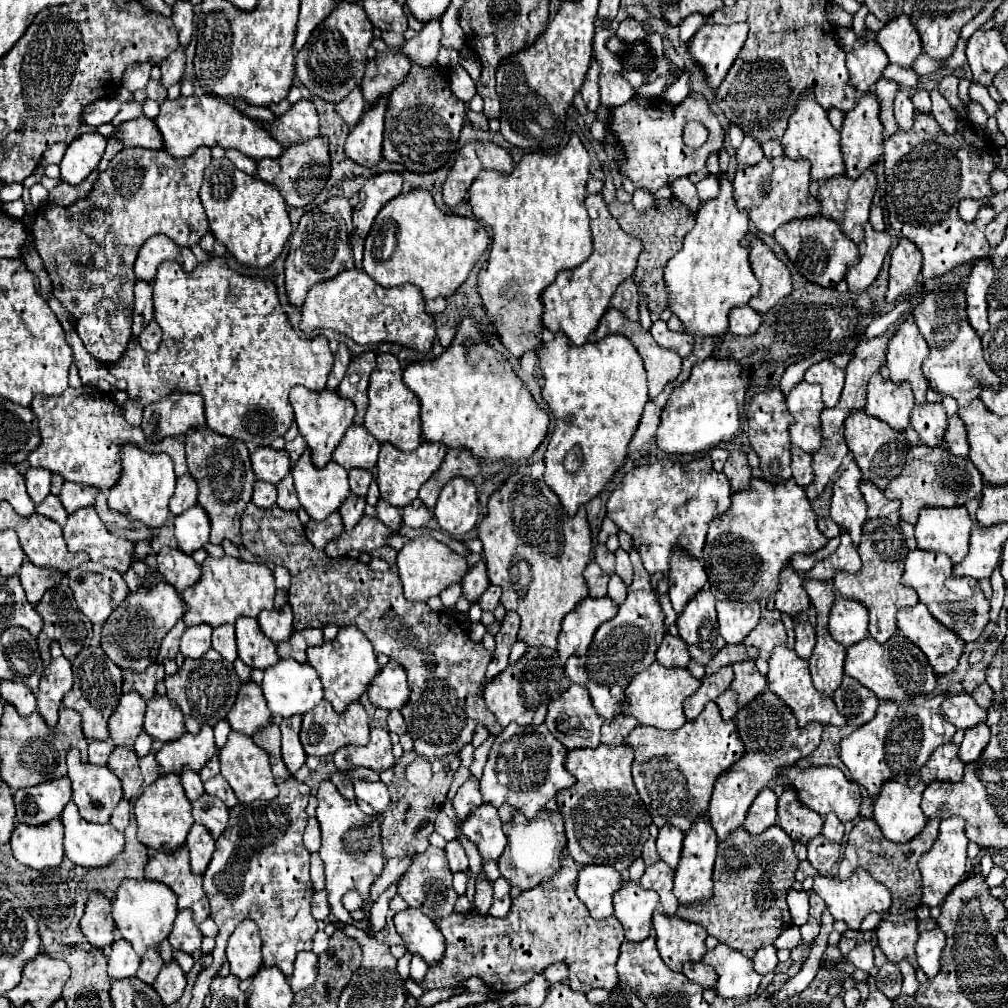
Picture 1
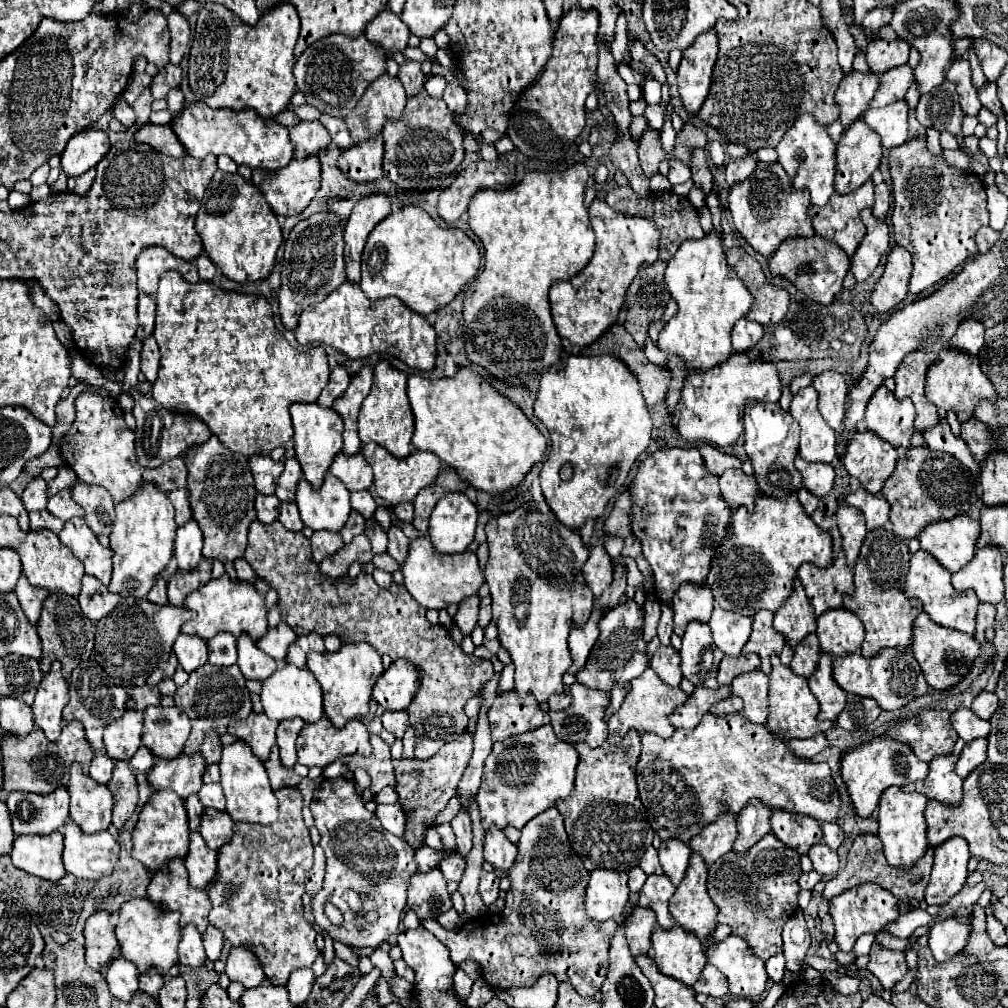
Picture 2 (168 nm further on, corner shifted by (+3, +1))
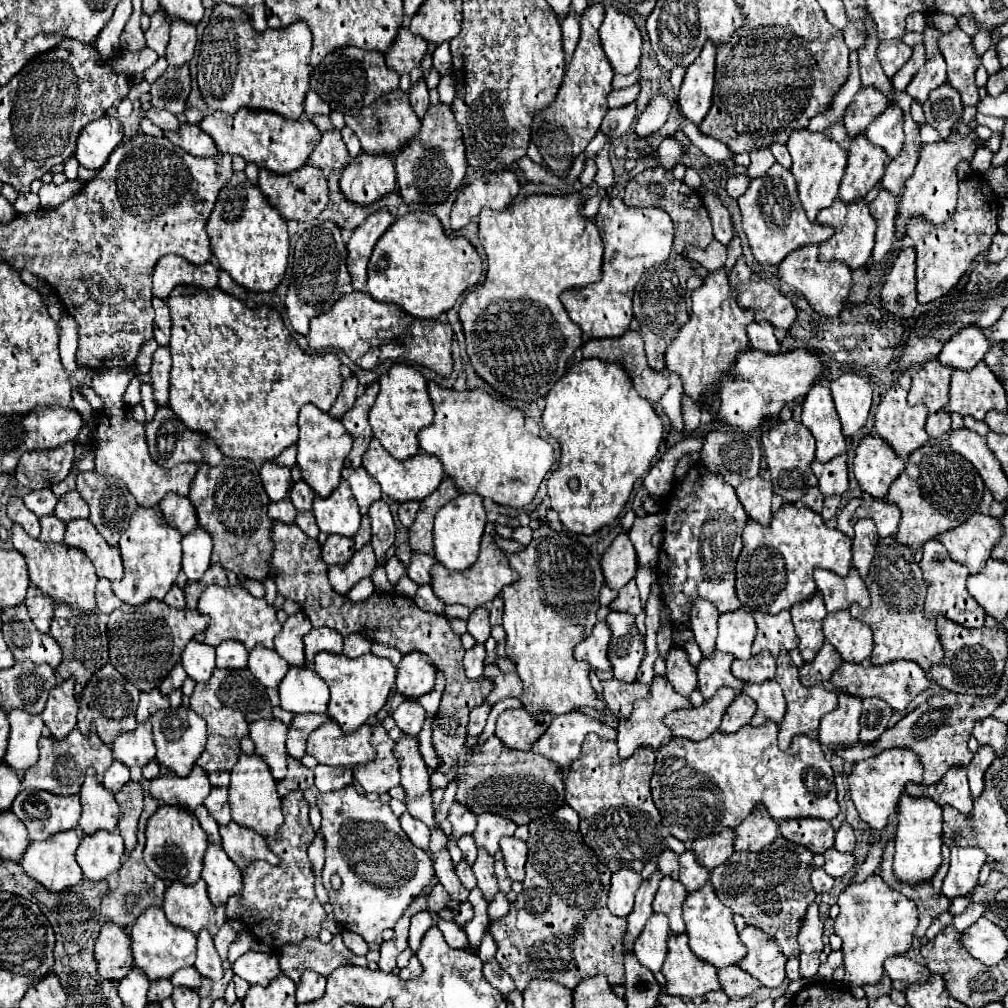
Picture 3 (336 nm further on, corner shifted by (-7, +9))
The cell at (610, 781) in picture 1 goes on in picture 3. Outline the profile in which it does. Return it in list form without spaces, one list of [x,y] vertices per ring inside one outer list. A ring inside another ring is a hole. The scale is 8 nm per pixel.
[[[589,734],[583,742],[583,752],[579,760],[575,760],[565,774],[565,802],[579,814],[581,834],[587,846],[613,872],[621,868],[631,868],[635,872],[641,872],[641,868],[647,862],[655,860],[661,854],[661,844],[665,848],[661,816],[655,810],[649,790],[653,764],[655,764],[655,750],[651,748],[637,748],[637,752],[631,758],[621,758],[617,754],[615,740],[601,740],[597,734]]]

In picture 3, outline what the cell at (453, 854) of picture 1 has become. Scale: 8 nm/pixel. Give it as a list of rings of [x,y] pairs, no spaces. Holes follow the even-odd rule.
[[[461,860],[461,862],[455,866],[455,870],[457,870],[459,880],[465,884],[465,888],[473,890],[473,888],[477,886],[477,882],[475,882],[475,876],[473,876],[473,870],[471,870],[471,864],[469,864],[469,862]]]

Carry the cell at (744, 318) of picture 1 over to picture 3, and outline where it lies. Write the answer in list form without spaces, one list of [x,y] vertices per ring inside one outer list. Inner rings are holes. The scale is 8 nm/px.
[[[751,322],[747,326],[747,336],[749,336],[749,344],[755,350],[763,350],[769,354],[777,354],[779,352],[779,342],[773,334],[773,326],[765,324],[765,322]]]

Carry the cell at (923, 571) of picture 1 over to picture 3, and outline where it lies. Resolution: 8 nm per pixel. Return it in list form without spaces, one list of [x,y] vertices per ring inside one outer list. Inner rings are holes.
[[[929,540],[929,544],[925,544],[923,548],[925,552],[923,552],[919,566],[923,570],[923,580],[927,586],[925,612],[929,612],[929,616],[943,614],[945,618],[967,628],[981,628],[985,622],[985,612],[981,612],[981,606],[969,596],[965,588],[965,578],[969,576],[969,570],[963,564],[953,562],[939,540]]]

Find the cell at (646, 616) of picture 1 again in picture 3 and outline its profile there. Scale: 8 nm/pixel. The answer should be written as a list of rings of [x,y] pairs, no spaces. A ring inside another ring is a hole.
[[[609,612],[607,624],[613,632],[609,642],[611,672],[621,682],[633,682],[645,656],[645,638],[629,612]]]

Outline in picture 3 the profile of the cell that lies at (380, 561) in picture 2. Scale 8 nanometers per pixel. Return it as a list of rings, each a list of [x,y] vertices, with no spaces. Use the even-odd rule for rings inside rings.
[[[393,556],[393,558],[387,560],[385,570],[387,570],[387,578],[389,578],[391,584],[397,584],[397,580],[399,580],[401,576],[405,576],[405,572],[407,572],[405,566],[403,566],[403,562],[401,562],[397,556]]]

